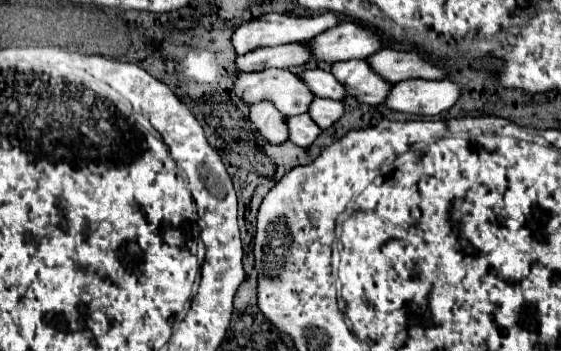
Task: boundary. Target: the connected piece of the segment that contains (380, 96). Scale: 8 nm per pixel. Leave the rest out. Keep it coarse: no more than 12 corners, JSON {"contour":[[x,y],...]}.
{"contour":[[367,61],[331,65],[349,95],[381,105],[393,83],[377,75]]}

